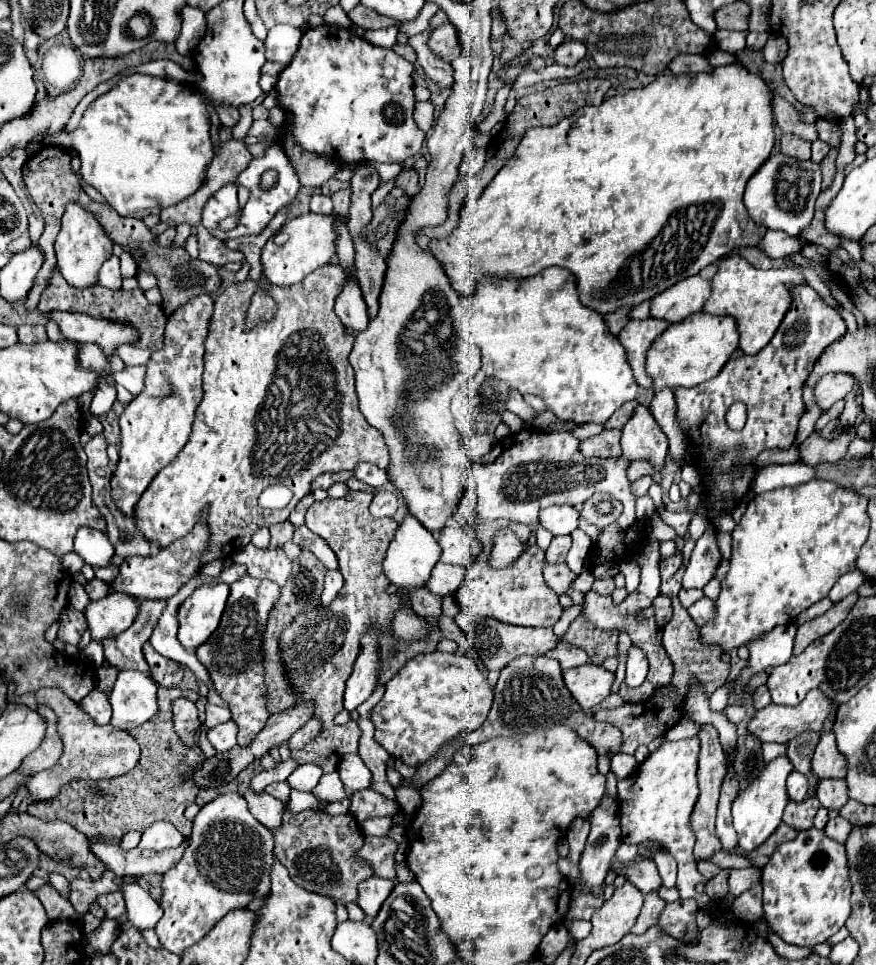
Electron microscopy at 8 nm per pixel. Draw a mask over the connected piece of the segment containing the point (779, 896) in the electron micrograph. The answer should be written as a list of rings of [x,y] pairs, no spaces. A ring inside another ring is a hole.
[[[811,828],[807,832],[799,832],[795,840],[783,842],[775,848],[775,854],[761,870],[761,886],[763,886],[763,910],[769,926],[777,932],[777,936],[793,946],[817,946],[827,942],[849,918],[851,914],[851,878],[849,878],[849,862],[845,854],[845,846],[829,838],[823,830]]]

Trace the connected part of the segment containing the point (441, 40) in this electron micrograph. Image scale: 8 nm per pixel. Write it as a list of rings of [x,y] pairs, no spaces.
[[[451,22],[433,30],[427,40],[427,46],[435,56],[439,56],[441,60],[447,60],[447,62],[453,62],[461,54],[459,40],[457,40],[455,28],[451,26]]]

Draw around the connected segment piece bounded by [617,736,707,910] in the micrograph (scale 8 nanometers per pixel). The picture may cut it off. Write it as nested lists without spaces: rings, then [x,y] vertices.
[[[687,738],[677,742],[665,742],[661,748],[657,748],[645,762],[643,770],[641,766],[629,776],[617,782],[617,794],[619,794],[619,806],[621,806],[621,828],[623,828],[623,842],[639,846],[641,842],[655,842],[661,846],[661,850],[669,852],[677,864],[677,884],[679,896],[693,898],[699,906],[699,910],[705,908],[703,894],[695,892],[697,882],[707,882],[699,872],[697,864],[693,860],[693,844],[695,834],[689,826],[691,810],[697,802],[699,788],[697,788],[697,756],[699,756],[699,738]]]

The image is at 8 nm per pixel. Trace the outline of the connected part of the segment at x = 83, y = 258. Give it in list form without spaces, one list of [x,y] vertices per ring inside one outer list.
[[[71,202],[65,210],[63,216],[63,226],[61,232],[55,240],[55,256],[57,256],[57,268],[63,274],[63,278],[75,286],[75,288],[89,288],[97,284],[97,276],[99,276],[99,266],[103,266],[103,262],[107,258],[111,258],[113,252],[113,244],[107,238],[107,234],[103,232],[101,224],[85,210],[81,210],[79,204]]]

